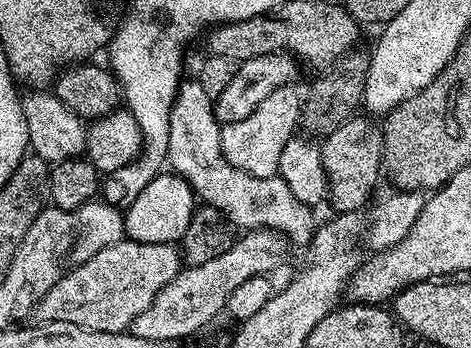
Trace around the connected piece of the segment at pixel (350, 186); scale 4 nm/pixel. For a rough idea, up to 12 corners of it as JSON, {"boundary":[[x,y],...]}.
{"boundary":[[361,114],[320,149],[328,203],[368,202],[383,172],[381,128]]}

